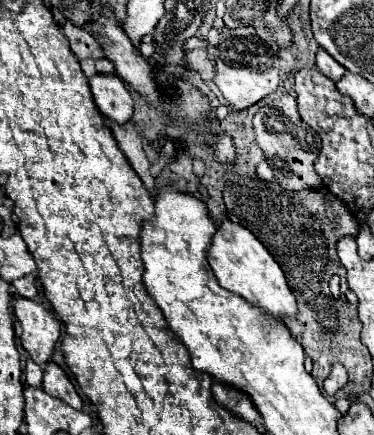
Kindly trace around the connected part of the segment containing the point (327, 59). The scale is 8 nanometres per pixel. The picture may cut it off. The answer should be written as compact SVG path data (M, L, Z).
M318 48L316 68L318 68L324 76L330 76L330 80L334 80L334 82L338 82L338 80L344 76L344 72L346 72L346 68L344 68L342 64L338 64L328 52L324 52L324 48Z

